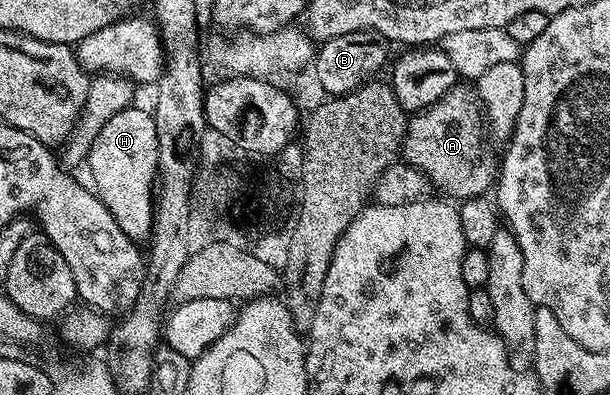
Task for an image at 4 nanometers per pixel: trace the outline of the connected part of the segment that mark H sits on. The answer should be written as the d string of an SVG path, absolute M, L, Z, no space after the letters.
M138 106L113 114L101 134L93 142L85 161L85 168L91 171L90 183L100 202L113 214L117 226L125 230L130 240L143 242L150 237L151 224L155 220L153 189L157 184L159 151L157 150L157 126L155 117Z

